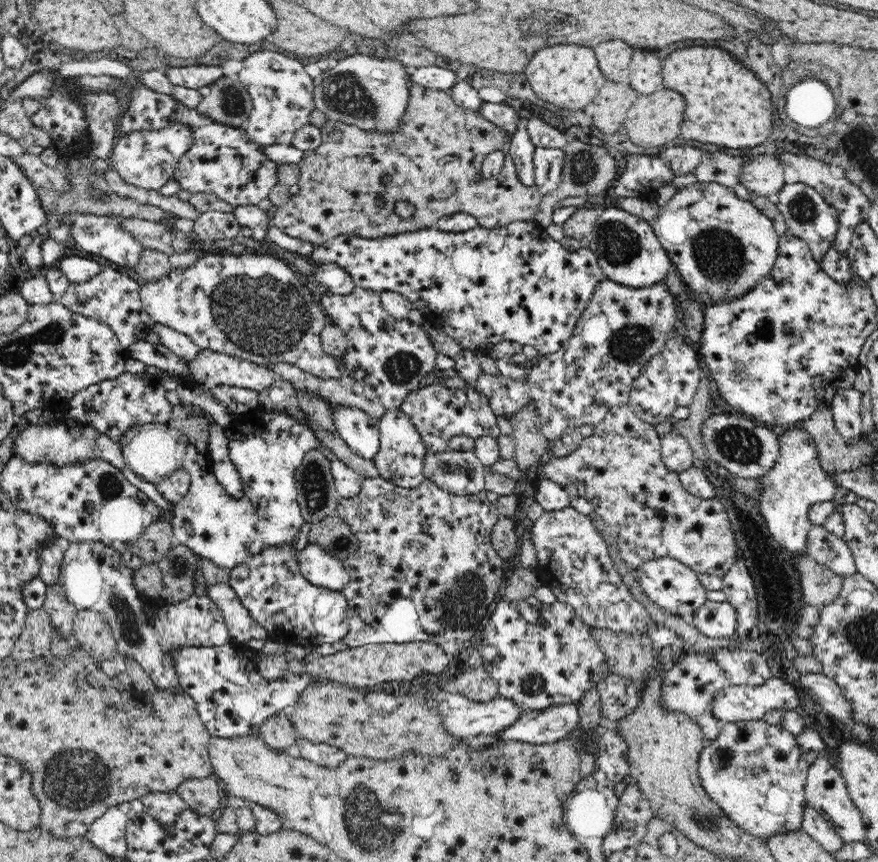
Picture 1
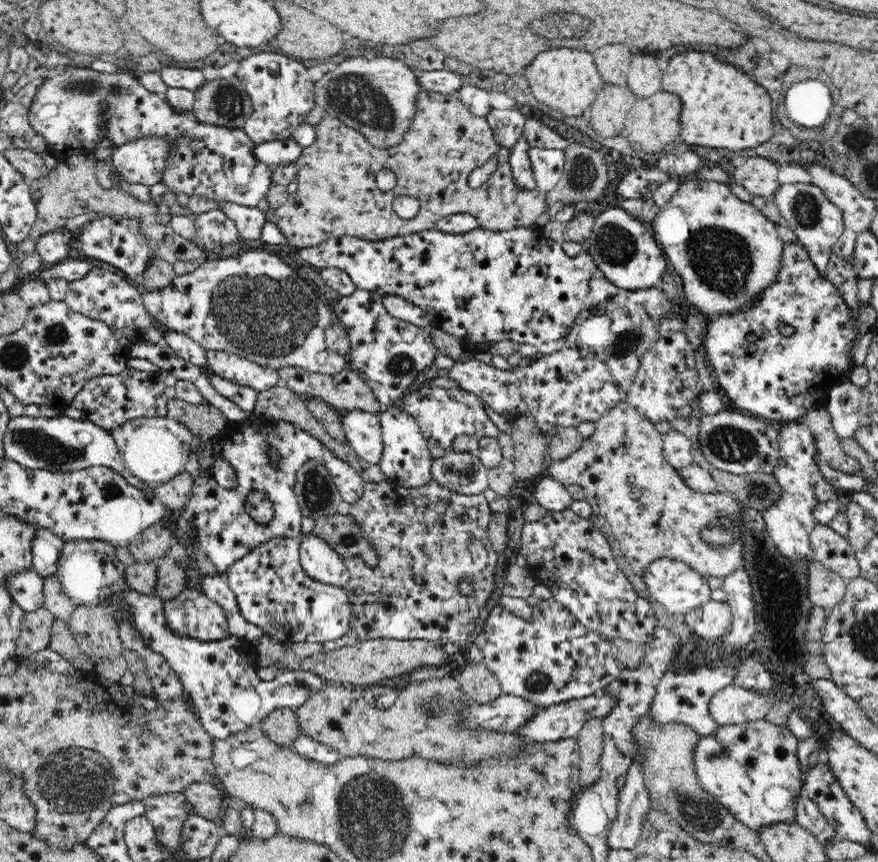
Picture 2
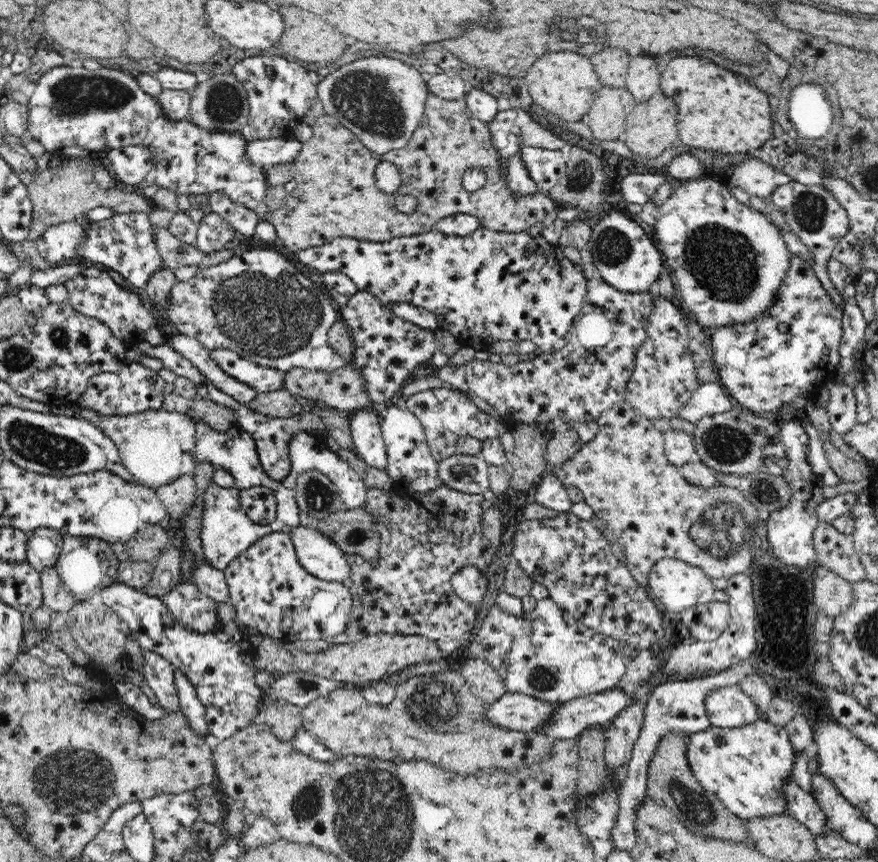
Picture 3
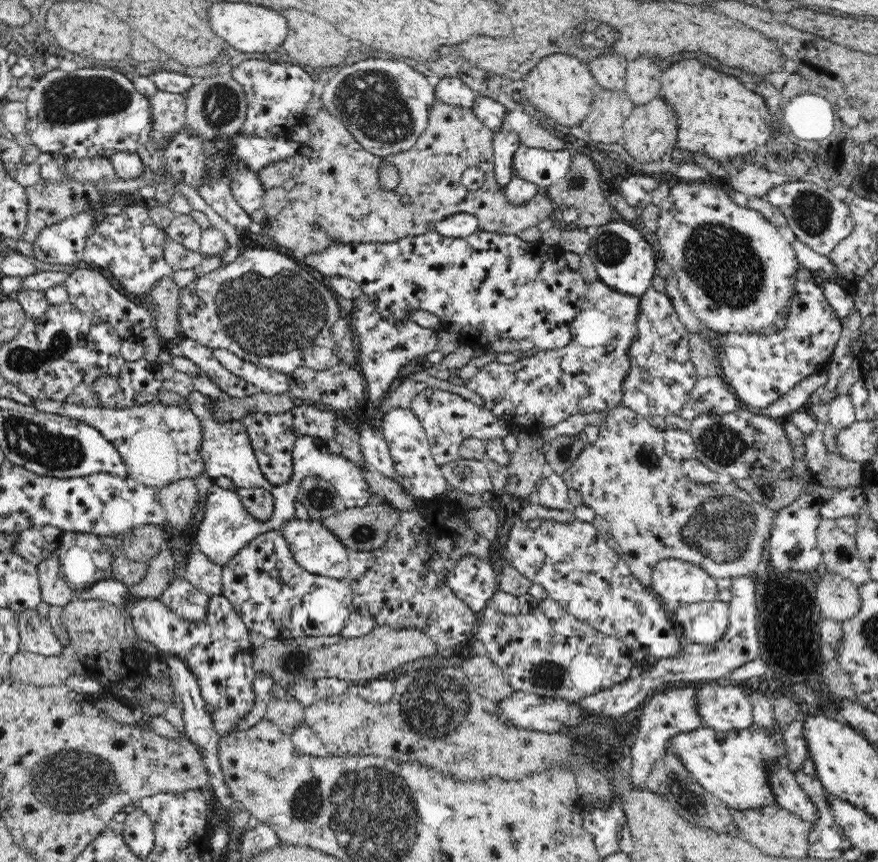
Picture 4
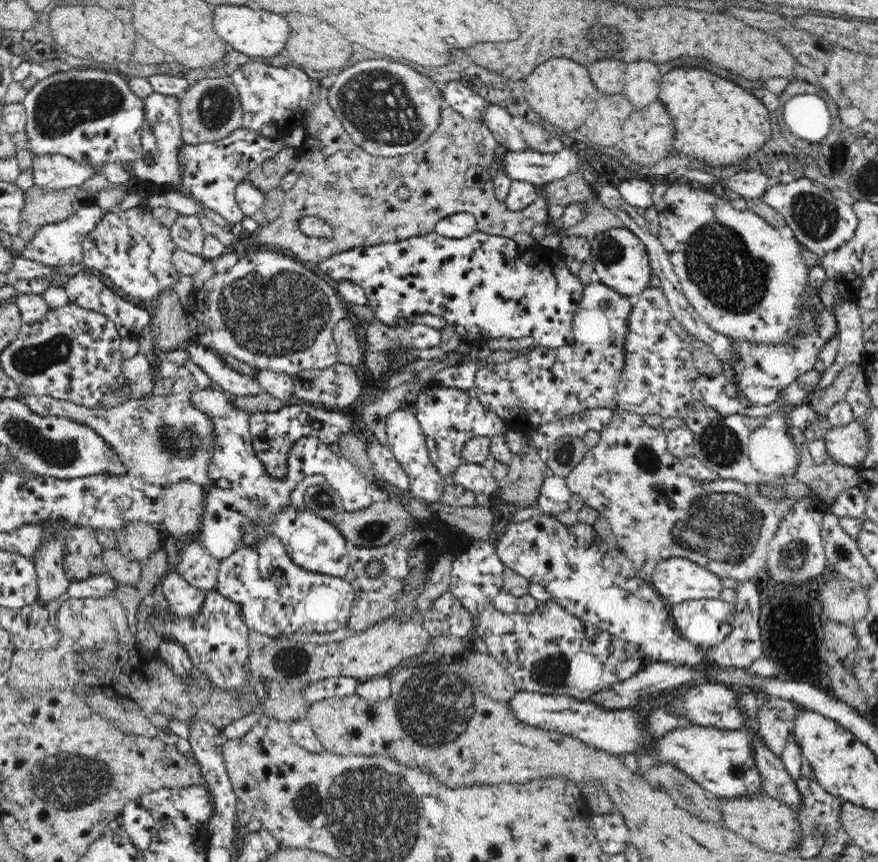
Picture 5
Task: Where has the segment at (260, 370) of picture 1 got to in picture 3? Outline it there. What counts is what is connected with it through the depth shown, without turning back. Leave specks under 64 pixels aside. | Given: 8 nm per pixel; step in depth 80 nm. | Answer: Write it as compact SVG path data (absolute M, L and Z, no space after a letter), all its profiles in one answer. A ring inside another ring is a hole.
M217 349L210 351L210 355L226 374L240 382L245 382L248 386L255 388L258 393L267 393L285 388L285 373L283 372L256 365L230 350Z

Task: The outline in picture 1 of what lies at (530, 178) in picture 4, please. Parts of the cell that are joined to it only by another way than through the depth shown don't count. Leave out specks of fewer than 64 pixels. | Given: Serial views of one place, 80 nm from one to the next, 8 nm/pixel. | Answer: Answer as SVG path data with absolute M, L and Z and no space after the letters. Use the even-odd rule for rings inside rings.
M536 147L532 156L535 185L543 194L555 191L562 180L565 151L562 149Z

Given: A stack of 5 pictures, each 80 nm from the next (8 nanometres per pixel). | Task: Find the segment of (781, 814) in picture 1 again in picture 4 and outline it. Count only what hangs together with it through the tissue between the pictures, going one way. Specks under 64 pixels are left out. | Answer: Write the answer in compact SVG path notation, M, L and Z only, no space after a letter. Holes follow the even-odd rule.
M752 724L747 729L724 732L703 725L668 738L665 752L674 753L691 778L730 810L758 809L775 803L767 769L771 763L778 762L778 756L786 752L780 731L766 733Z

